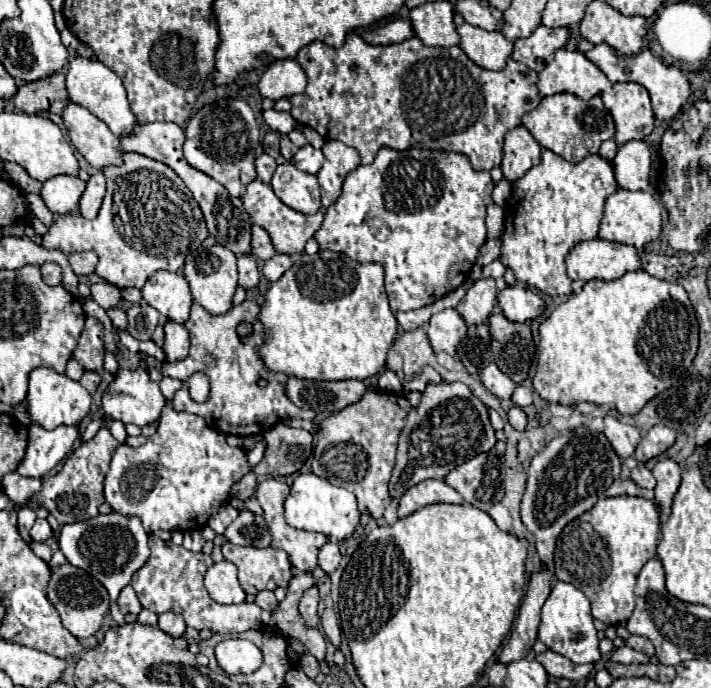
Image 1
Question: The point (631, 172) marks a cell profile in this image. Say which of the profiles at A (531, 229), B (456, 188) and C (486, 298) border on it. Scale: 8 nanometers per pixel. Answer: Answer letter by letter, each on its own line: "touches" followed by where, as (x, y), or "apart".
A: touches (614, 174)
B: apart
C: apart

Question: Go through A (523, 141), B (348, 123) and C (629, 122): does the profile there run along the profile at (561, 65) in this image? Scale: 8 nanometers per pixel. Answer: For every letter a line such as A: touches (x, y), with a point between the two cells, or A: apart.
A: apart
B: touches (536, 85)
C: touches (607, 91)

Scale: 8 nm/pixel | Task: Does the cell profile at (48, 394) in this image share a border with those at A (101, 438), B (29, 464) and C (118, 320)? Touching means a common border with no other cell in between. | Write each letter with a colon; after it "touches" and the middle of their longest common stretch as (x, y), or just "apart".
A: apart
B: touches (54, 428)
C: apart

